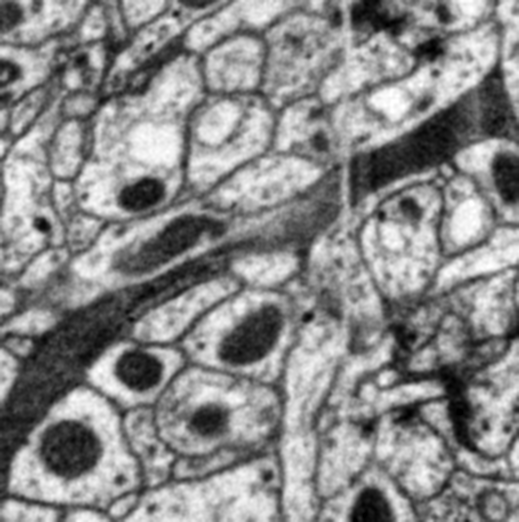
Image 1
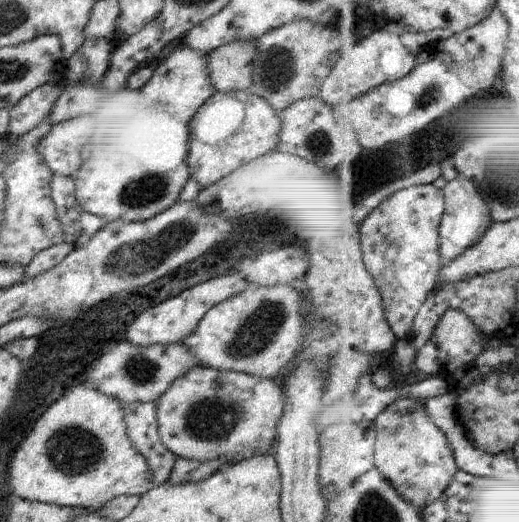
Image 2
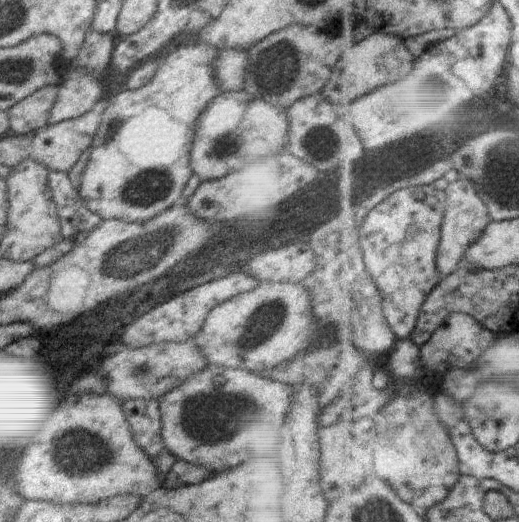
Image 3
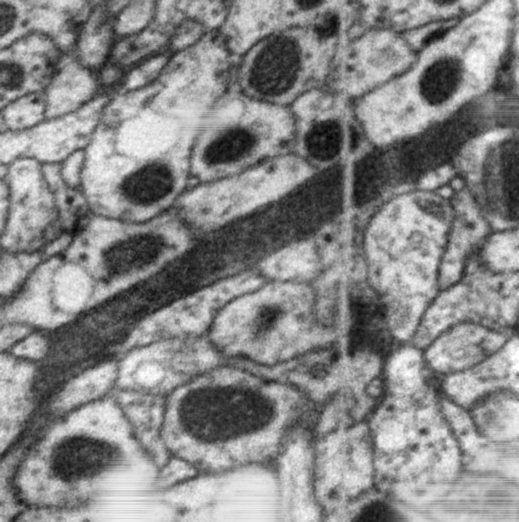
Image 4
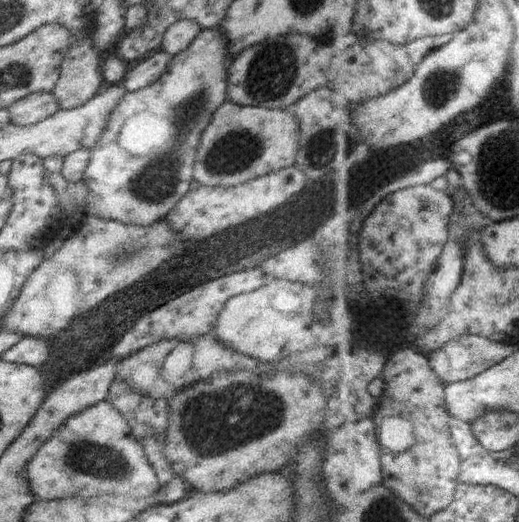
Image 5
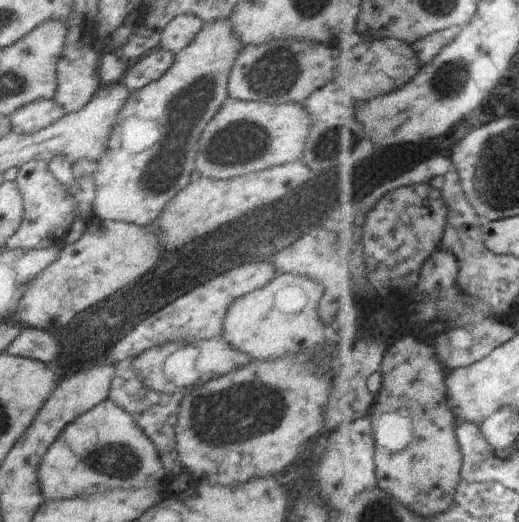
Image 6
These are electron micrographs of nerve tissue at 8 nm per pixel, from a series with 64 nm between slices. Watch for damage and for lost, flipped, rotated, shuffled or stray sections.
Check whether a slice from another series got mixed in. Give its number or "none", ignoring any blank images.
none

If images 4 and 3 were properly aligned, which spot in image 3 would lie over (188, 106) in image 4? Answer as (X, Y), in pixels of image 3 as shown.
(185, 105)

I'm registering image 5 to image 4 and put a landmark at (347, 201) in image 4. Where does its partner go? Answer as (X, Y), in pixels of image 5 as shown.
(341, 207)

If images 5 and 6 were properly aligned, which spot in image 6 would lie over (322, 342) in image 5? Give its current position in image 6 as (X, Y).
(325, 340)

